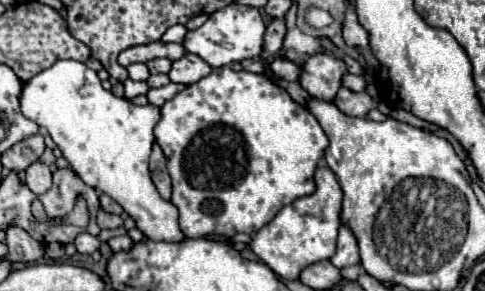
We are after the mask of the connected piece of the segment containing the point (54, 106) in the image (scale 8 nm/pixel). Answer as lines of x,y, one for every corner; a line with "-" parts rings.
56,61
32,77
24,85
20,103
22,115
50,133
82,181
120,203
148,239
174,243
186,239
178,227
178,209
158,195
148,171
152,131
160,121
160,107
140,107
116,97
100,85
96,71
80,61

